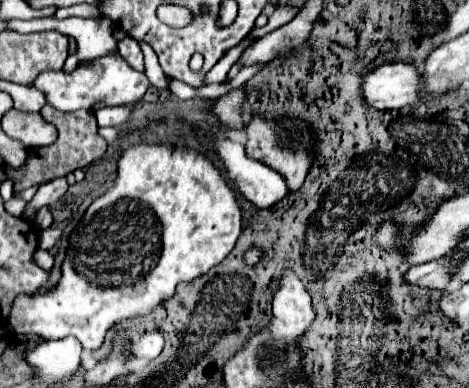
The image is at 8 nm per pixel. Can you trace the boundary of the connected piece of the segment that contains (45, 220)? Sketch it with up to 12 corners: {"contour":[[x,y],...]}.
{"contour":[[48,206],[37,211],[35,223],[41,230],[49,228],[53,218]]}

